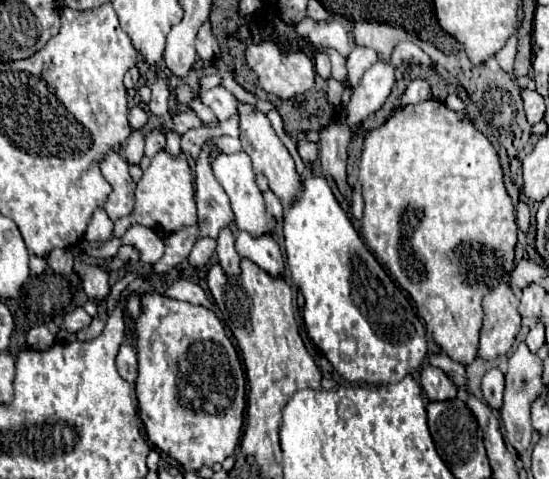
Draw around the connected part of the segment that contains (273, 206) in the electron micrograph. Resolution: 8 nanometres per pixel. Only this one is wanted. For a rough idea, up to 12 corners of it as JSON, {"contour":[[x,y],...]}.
{"contour":[[265,191],[267,213],[277,225],[283,221],[283,205],[273,191]]}

